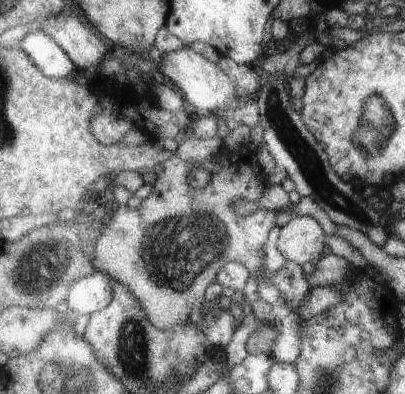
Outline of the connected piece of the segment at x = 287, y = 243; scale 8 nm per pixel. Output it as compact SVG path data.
M297 216L280 228L277 247L287 261L316 264L324 255L327 239L327 233L317 219Z

